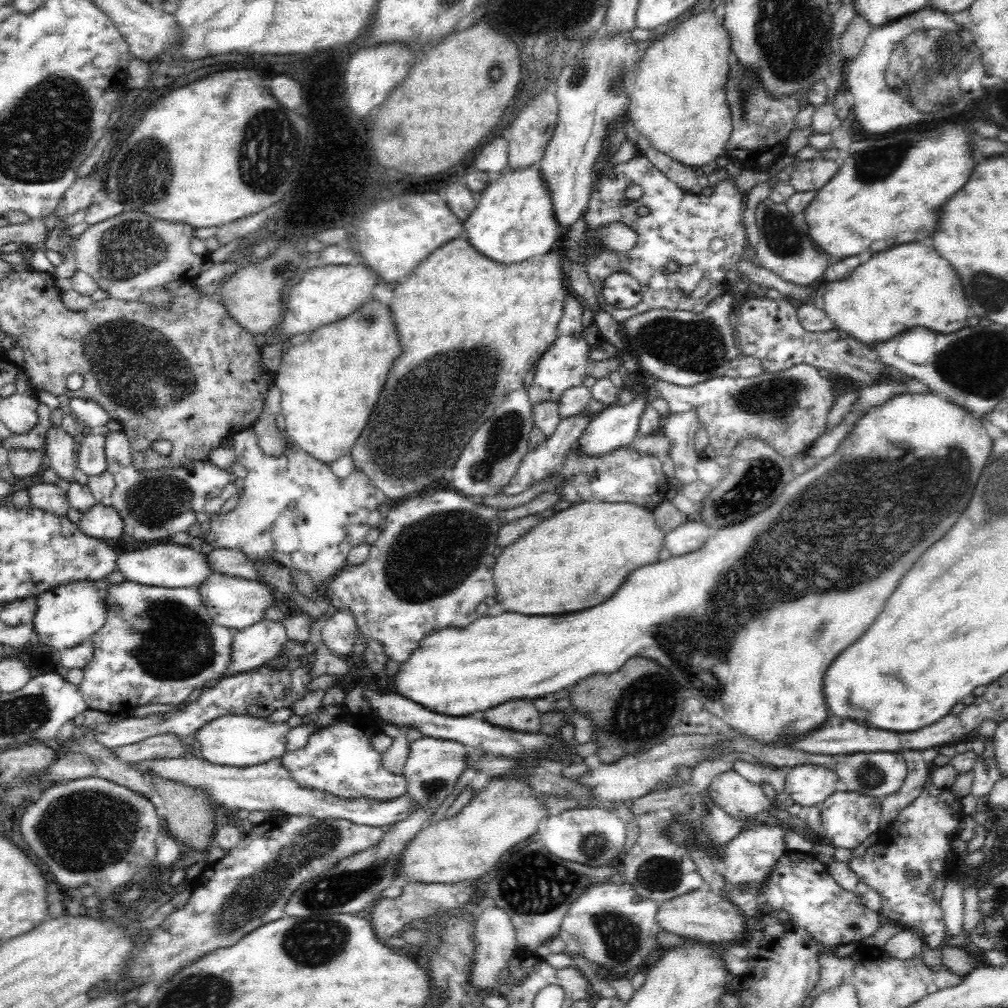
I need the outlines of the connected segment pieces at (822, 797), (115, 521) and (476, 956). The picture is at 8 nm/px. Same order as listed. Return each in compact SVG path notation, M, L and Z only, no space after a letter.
M797 764L787 773L783 791L792 802L804 809L824 802L836 792L834 786L839 781L837 774L830 769L813 764Z
M94 504L82 513L79 529L90 538L108 541L118 540L124 534L124 521L120 513L110 506Z
M487 908L476 916L473 928L473 955L468 971L467 983L480 993L488 993L492 988L498 988L498 978L518 949L515 930L506 914L499 908Z

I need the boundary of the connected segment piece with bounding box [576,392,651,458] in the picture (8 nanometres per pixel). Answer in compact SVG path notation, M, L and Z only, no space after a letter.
M646 392L645 398L634 399L625 407L616 403L594 415L580 433L576 444L577 454L581 458L594 458L629 446L638 436L638 421L644 407L648 405L649 395L651 393Z

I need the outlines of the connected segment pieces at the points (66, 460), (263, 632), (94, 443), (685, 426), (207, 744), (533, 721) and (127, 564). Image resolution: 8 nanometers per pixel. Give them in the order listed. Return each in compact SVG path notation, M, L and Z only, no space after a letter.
M50 424L46 429L42 451L45 454L45 466L53 468L66 484L72 481L72 472L75 469L73 435L68 434L61 424Z
M266 619L245 630L233 631L233 634L234 652L228 676L262 668L276 660L276 656L280 658L287 640L283 624Z
M87 431L77 455L77 468L86 476L98 476L106 471L104 445L105 436L97 431Z
M692 407L670 414L660 426L659 433L669 442L668 455L673 462L676 482L679 482L682 488L697 479L696 465L701 459L694 448L694 440L698 424L698 409Z
M224 715L201 726L194 734L202 758L218 766L243 767L260 764L285 754L285 734L290 730L285 723L266 723L253 716Z
M508 702L485 710L480 715L488 724L512 732L542 733L541 714L530 702Z
M167 542L161 546L152 546L146 550L133 551L119 555L119 570L126 580L144 586L161 588L202 587L214 573L206 554L188 545Z

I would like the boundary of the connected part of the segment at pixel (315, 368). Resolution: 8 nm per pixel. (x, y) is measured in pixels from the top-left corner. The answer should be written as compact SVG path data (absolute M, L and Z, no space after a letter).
M375 295L358 312L340 322L318 328L306 342L285 349L275 386L281 394L280 413L286 423L282 432L291 445L328 465L349 454L354 440L372 414L372 408L376 408L380 388L386 380L388 364L396 358L396 352L400 352L400 346L396 344L397 336L388 304L380 303Z

